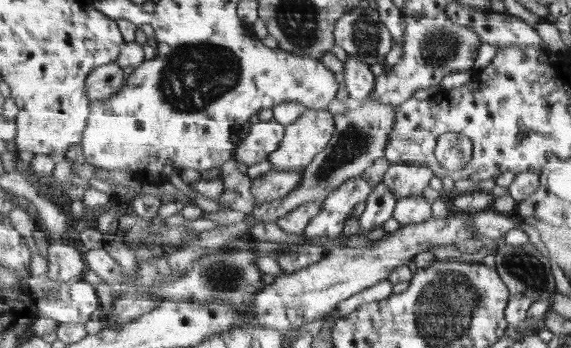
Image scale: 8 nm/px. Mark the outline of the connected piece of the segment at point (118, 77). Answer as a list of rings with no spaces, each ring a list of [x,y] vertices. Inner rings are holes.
[[[119,63],[105,64],[95,68],[87,76],[87,95],[92,101],[108,99],[123,88],[127,78],[125,70]]]

